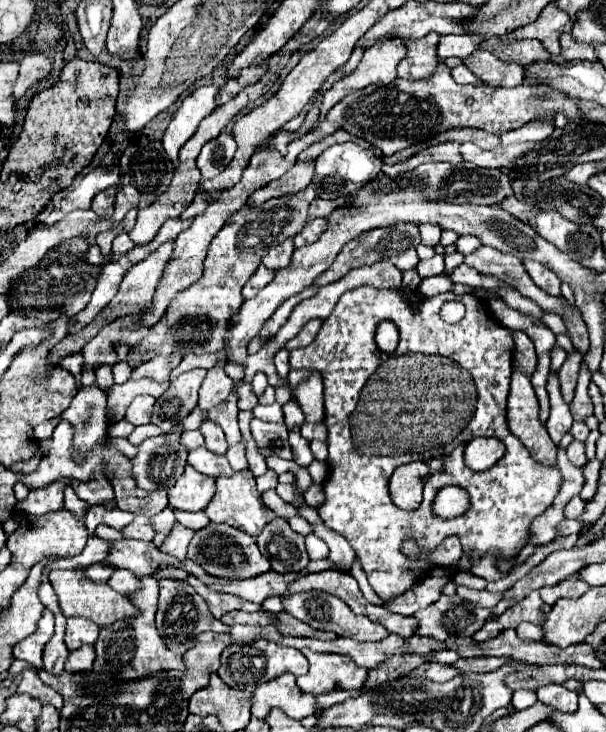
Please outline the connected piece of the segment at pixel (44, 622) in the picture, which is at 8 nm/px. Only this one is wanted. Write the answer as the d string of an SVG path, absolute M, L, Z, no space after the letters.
M44 610L40 618L40 628L36 628L32 636L14 646L14 658L24 660L34 668L42 668L42 650L46 642L52 638L52 634L54 634L54 614L50 610Z

